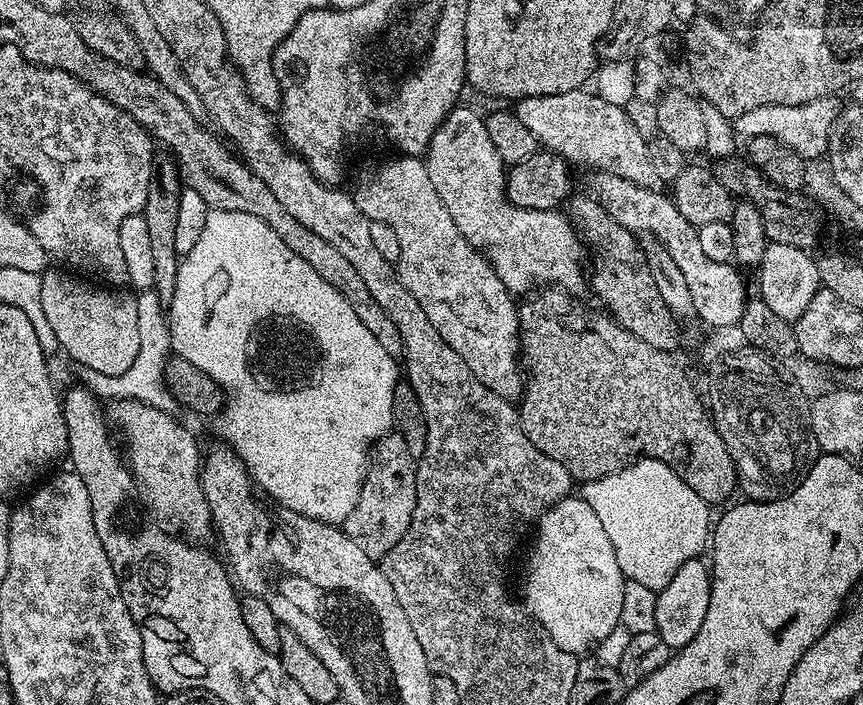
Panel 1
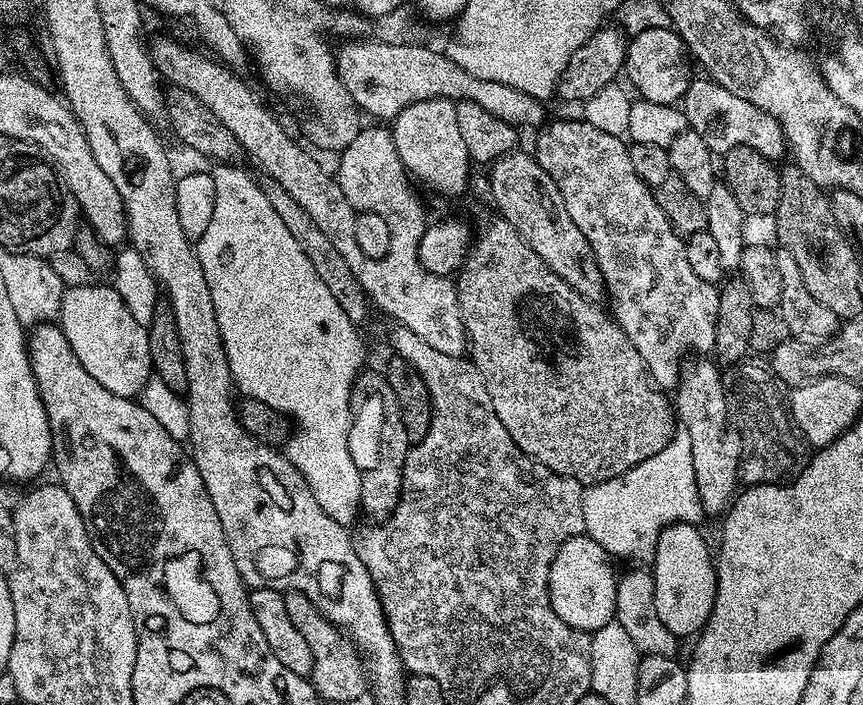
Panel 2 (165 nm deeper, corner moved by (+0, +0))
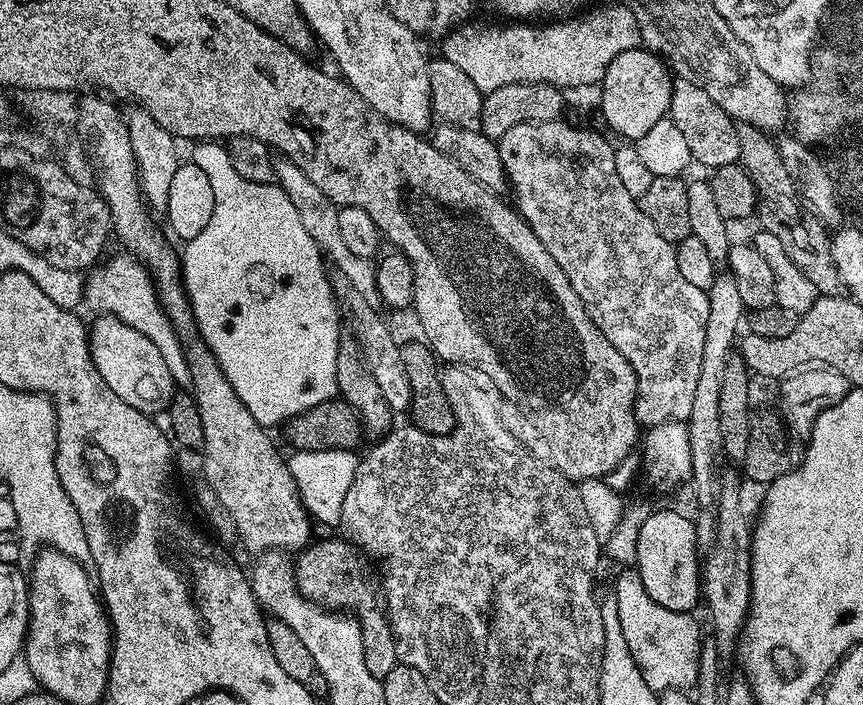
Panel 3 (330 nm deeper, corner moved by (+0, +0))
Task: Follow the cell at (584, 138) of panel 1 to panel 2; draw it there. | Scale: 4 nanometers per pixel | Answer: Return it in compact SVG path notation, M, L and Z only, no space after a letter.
M354 38L343 44L345 45L340 50L337 49L334 58L339 78L348 96L360 107L361 113L368 115L369 112L380 119L377 121L395 120L402 109L414 102L445 99L453 102L478 102L482 110L490 110L494 118L502 118L502 122L513 126L540 126L545 123L545 105L525 89L476 78L462 69L462 66L458 66L447 53L428 48L426 44L382 43L371 38Z

